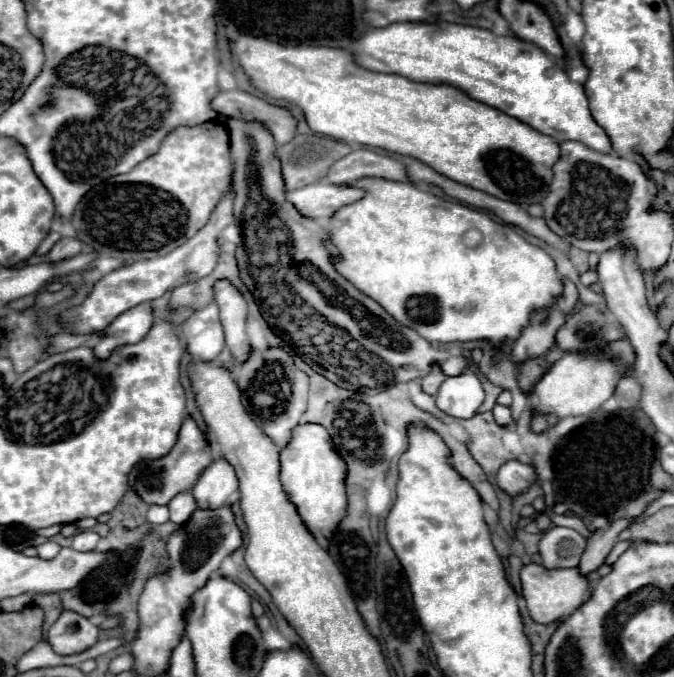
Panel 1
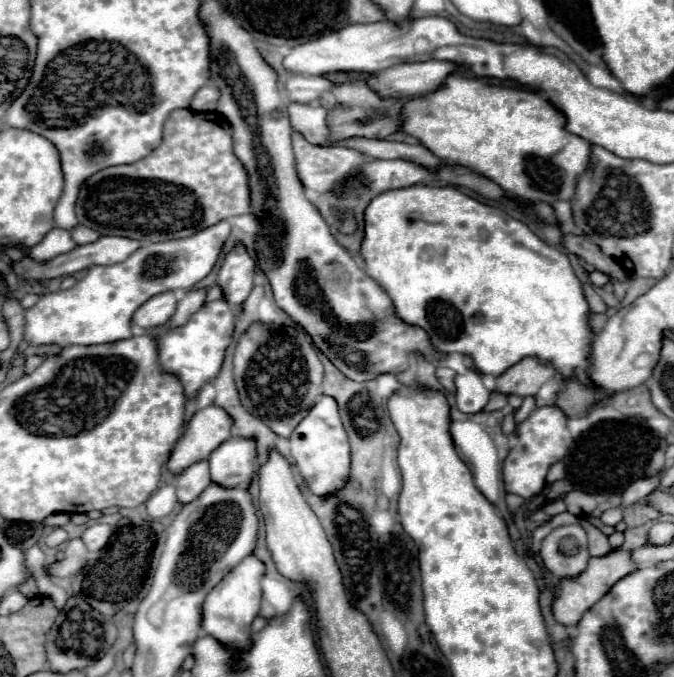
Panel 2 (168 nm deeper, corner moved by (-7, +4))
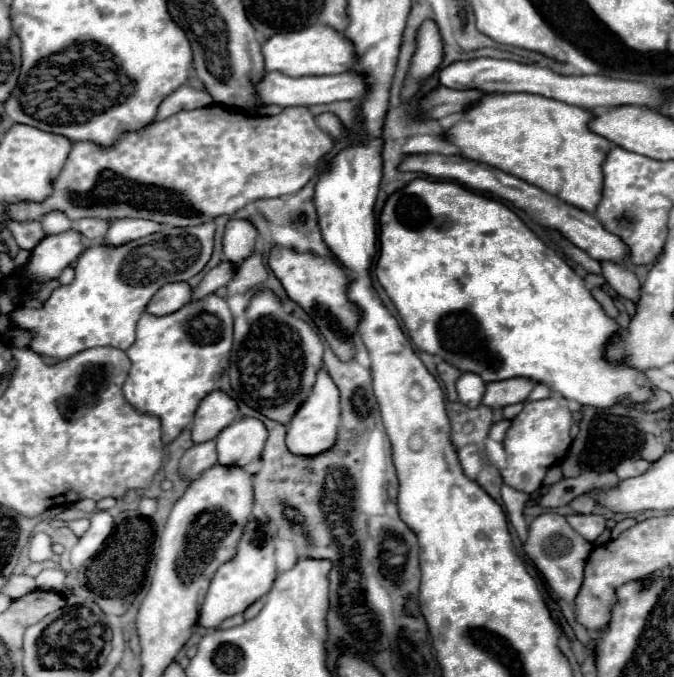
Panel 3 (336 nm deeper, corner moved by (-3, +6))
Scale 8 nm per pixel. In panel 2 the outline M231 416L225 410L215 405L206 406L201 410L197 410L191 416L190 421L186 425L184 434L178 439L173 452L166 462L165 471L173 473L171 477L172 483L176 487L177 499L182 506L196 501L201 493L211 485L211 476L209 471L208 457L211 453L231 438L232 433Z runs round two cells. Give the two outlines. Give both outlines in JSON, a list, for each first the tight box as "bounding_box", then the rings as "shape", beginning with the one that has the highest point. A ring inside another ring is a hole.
[{"bounding_box":[165,405,232,477],"shape":[[[211,405],[197,410],[169,456],[165,471],[176,477],[187,467],[208,460],[219,445],[231,438],[232,424],[231,416],[221,407]]]},{"bounding_box":[172,460,212,506],"shape":[[[208,460],[187,467],[181,475],[173,477],[172,483],[176,487],[177,499],[182,506],[196,501],[212,483]]]}]

